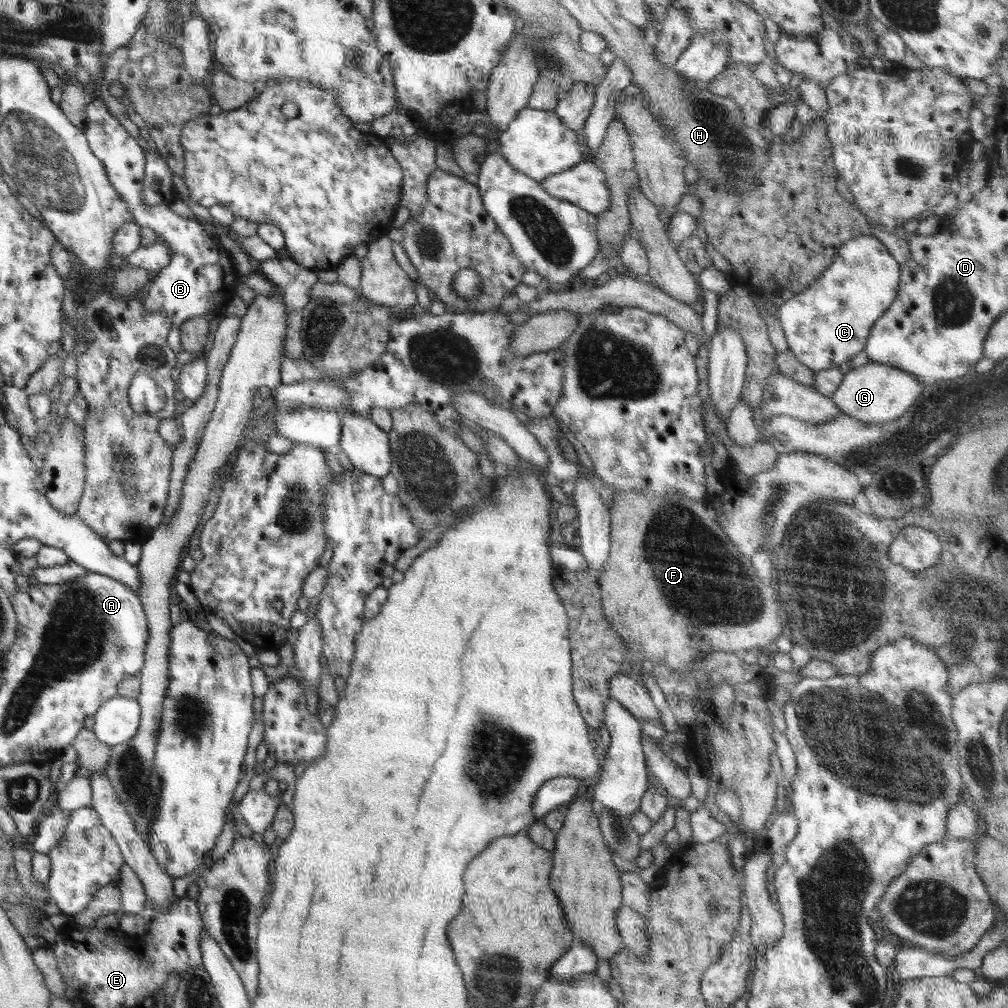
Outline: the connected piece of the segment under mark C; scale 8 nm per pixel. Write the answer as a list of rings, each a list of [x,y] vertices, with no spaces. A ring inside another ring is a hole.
[[[875,236],[848,240],[832,265],[806,290],[784,298],[778,308],[787,350],[812,371],[839,367],[864,350],[874,322],[893,305],[900,287],[901,265]]]

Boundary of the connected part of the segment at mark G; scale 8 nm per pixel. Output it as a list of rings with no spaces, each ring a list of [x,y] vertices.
[[[869,361],[867,365],[862,365],[856,369],[852,368],[851,372],[845,374],[843,382],[839,385],[839,388],[832,394],[832,401],[840,407],[840,411],[844,415],[850,415],[858,420],[864,422],[879,423],[889,421],[898,418],[903,415],[925,388],[925,383],[919,380],[916,376],[912,376],[908,372],[904,372],[898,367],[888,365],[886,363],[880,363],[876,361]]]

